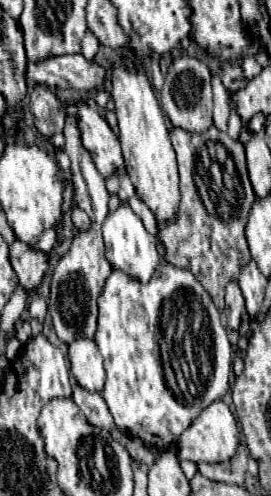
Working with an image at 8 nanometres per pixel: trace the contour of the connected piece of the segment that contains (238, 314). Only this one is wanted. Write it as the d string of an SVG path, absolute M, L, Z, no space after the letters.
M231 281L227 285L227 293L225 293L225 319L227 319L227 325L231 329L239 329L243 319L248 317L245 308L245 299L243 299L243 293L239 289L239 285L235 281Z

